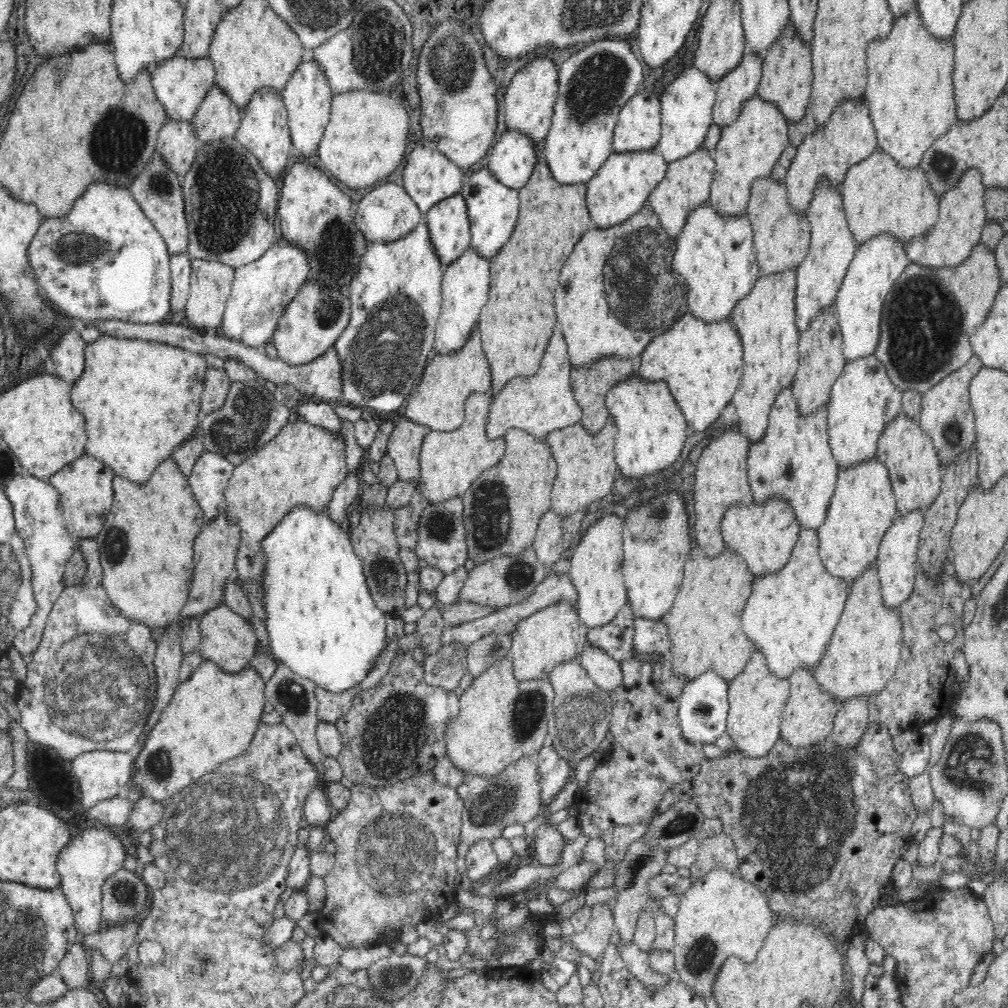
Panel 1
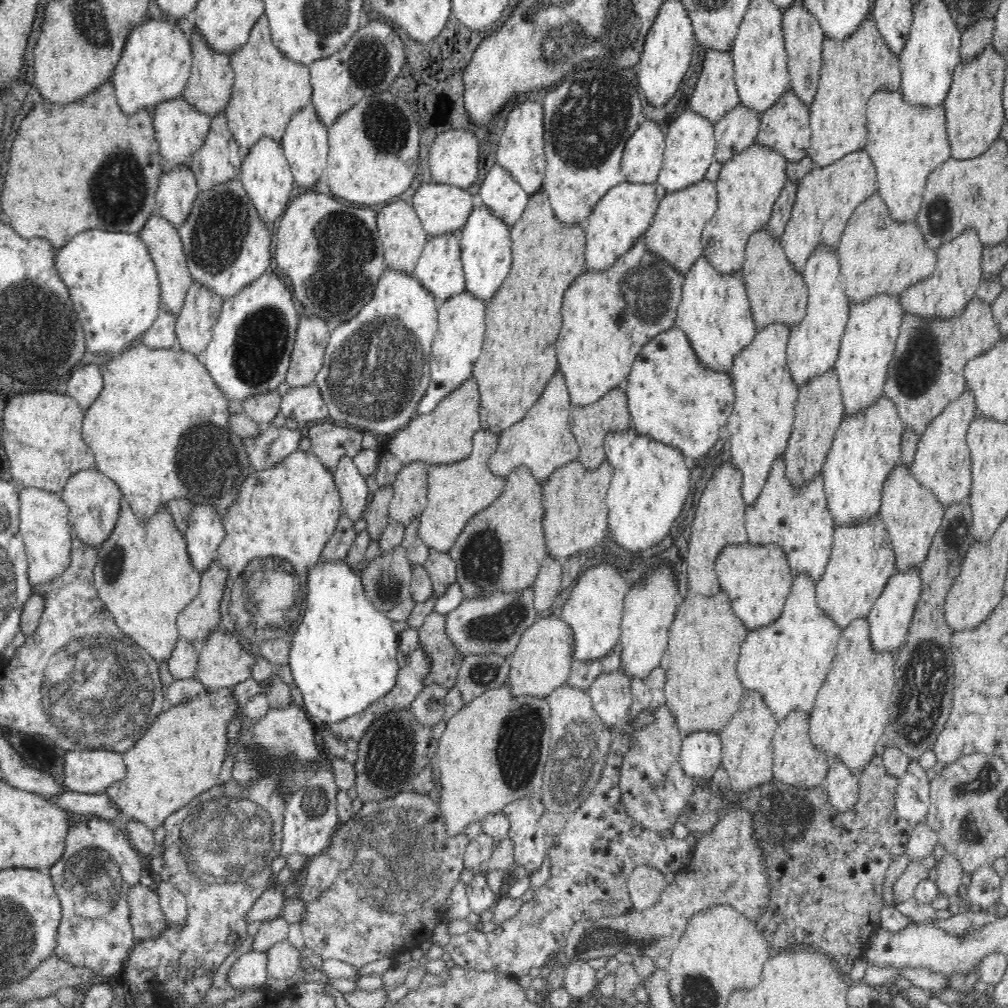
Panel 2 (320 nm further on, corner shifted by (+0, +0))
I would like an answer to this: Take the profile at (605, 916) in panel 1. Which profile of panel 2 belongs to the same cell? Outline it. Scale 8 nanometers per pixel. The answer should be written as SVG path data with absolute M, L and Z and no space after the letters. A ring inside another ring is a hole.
M587 959L566 962L567 970L563 978L563 987L576 1001L582 1001L589 996L590 991L598 986L596 970L590 967Z

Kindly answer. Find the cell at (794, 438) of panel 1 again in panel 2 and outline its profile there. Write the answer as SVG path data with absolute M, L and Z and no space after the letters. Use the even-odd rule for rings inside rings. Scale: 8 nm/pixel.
M782 456L776 458L771 467L762 493L745 512L747 540L749 544L777 544L786 552L792 574L808 574L814 582L820 582L830 558L836 528L827 505L823 475L818 474L812 483L796 489L788 481Z

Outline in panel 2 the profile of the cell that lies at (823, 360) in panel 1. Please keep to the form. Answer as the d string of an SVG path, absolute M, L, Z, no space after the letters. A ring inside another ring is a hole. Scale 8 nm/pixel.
M828 370L822 376L816 376L799 387L794 408L794 422L788 439L788 448L782 456L786 465L786 476L792 487L800 489L818 474L822 474L823 464L830 452L835 432L845 418L845 408L836 371Z

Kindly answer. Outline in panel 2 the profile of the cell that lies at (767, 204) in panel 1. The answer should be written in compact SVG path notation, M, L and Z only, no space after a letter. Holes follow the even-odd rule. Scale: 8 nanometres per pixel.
M767 228L750 236L745 249L743 265L745 289L751 304L755 328L764 328L768 324L781 322L792 329L806 316L807 289L804 276L796 273L782 249L781 239L774 239Z

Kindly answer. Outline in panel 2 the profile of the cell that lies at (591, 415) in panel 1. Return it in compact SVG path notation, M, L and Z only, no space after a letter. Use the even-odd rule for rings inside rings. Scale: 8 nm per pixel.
M624 386L612 388L595 403L586 406L574 406L569 420L573 435L579 444L578 460L588 470L596 470L605 458L605 438L608 432L626 432L632 427Z

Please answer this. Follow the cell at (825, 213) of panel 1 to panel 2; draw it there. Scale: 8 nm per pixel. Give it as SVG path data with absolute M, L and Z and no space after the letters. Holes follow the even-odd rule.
M821 246L822 248L818 247L816 252L808 256L803 271L807 289L806 316L789 332L787 367L798 387L835 368L849 316L849 302L843 289L838 252Z

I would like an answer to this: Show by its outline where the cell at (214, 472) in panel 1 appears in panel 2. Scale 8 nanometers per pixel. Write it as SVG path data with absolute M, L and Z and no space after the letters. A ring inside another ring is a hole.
M211 502L193 506L184 535L190 562L202 574L212 562L218 560L218 549L226 536L222 518Z

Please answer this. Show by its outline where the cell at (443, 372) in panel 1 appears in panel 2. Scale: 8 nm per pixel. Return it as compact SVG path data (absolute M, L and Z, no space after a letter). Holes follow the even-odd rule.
M471 377L460 384L454 392L443 398L438 406L428 414L417 414L408 426L390 436L388 443L391 452L403 465L419 460L426 465L452 464L468 458L472 452L474 434L481 429L480 395L475 378Z

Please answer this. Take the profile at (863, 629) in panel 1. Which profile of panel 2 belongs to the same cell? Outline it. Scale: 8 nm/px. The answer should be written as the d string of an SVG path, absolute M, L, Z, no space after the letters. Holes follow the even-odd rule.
M854 620L842 632L838 654L832 670L816 696L816 706L810 714L812 744L832 758L838 757L854 775L859 775L876 754L878 740L889 726L889 705L893 694L896 655L876 652L870 646L867 620Z

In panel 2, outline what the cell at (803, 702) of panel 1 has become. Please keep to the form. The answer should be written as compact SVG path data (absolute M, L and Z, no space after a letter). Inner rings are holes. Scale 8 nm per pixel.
M800 712L788 714L780 724L773 740L773 778L782 784L796 788L814 788L819 786L829 770L830 758L824 751L816 750L810 742L808 716Z

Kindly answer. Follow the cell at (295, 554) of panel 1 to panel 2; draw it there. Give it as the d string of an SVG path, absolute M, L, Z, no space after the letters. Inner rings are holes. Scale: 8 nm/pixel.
M320 560L308 566L304 616L292 634L288 662L293 682L304 697L304 712L309 721L315 727L329 726L365 712L388 695L396 685L400 670L396 659L398 640L399 632L394 631L392 621L368 600L359 571L353 570L345 560Z

